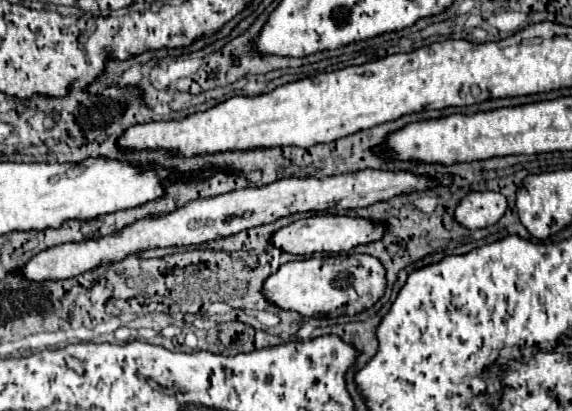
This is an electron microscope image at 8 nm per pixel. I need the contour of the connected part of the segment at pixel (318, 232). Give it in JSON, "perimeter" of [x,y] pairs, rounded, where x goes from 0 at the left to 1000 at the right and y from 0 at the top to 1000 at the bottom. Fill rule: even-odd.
{"perimeter":[[[556,521],[531,535],[517,535],[472,574],[472,594],[486,608],[538,623],[549,613],[612,613],[626,594],[654,589],[654,579],[668,579],[668,550],[654,550],[654,540],[640,540],[633,530],[612,526],[577,526]]]}

